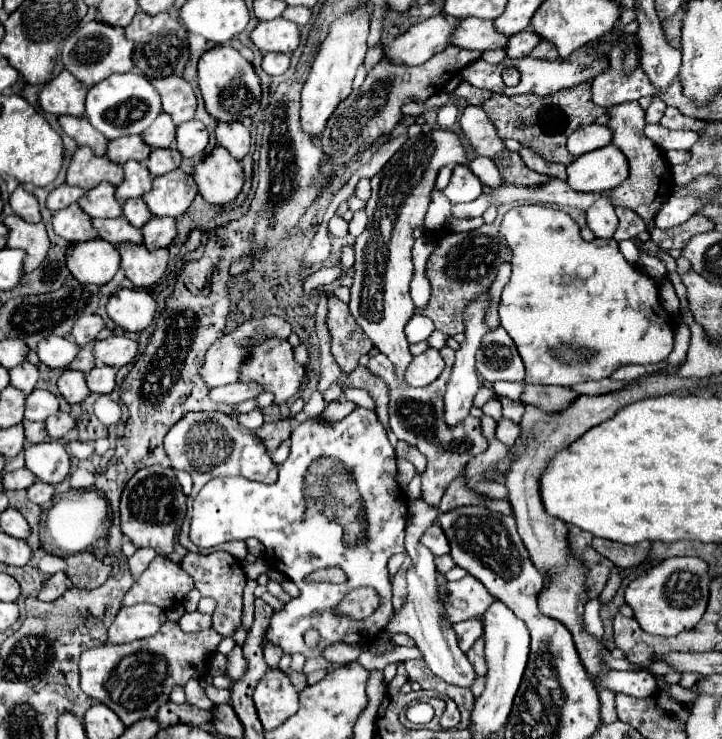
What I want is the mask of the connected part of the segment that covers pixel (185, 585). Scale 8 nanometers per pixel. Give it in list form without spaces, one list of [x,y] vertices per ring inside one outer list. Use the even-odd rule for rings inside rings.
[[[157,555],[157,559],[151,561],[145,573],[127,591],[123,605],[133,605],[131,599],[139,599],[137,603],[153,603],[161,609],[169,609],[181,605],[191,589],[193,579],[181,569],[181,565]]]

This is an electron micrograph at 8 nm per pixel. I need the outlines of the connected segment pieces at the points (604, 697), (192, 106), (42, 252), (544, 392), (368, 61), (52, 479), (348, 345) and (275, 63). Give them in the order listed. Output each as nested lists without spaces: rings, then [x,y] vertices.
[[[601,689],[599,699],[601,699],[601,719],[603,719],[603,723],[613,723],[617,719],[615,693],[609,691],[609,689]]]
[[[175,75],[175,77],[155,79],[153,85],[163,99],[163,111],[169,113],[177,125],[191,121],[195,117],[197,97],[191,85],[183,77]]]
[[[9,215],[5,219],[5,225],[9,227],[9,241],[7,247],[11,249],[25,249],[25,273],[37,269],[49,251],[49,237],[43,223],[27,223],[19,219],[17,215]]]
[[[525,383],[521,401],[525,405],[539,407],[541,411],[555,413],[555,411],[563,411],[563,407],[569,407],[577,397],[579,397],[579,393],[575,393],[573,389],[567,389],[567,387],[537,387],[537,385]]]
[[[383,43],[375,45],[375,47],[369,47],[367,51],[367,57],[365,57],[365,67],[371,69],[375,63],[379,63],[383,59]]]
[[[45,441],[25,449],[25,467],[33,471],[39,481],[59,485],[63,479],[67,479],[71,461],[65,447],[59,441]]]
[[[333,293],[327,295],[327,327],[331,333],[331,353],[345,373],[355,371],[359,357],[367,355],[375,345],[357,327],[349,315],[349,307]]]
[[[265,53],[261,67],[263,67],[263,71],[265,71],[267,75],[283,75],[283,73],[287,73],[289,63],[291,63],[291,57],[289,57],[289,55]]]

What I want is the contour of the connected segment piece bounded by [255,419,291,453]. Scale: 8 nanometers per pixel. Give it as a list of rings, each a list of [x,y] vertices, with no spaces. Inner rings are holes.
[[[287,419],[285,421],[277,421],[277,423],[263,423],[263,427],[255,431],[255,435],[263,441],[267,451],[273,453],[285,439],[289,439],[291,427],[289,427]]]

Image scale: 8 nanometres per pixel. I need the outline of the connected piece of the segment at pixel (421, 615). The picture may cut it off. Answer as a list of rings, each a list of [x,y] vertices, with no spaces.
[[[417,497],[409,501],[409,519],[407,519],[407,529],[405,529],[405,549],[407,555],[411,557],[411,565],[407,569],[407,599],[399,611],[393,613],[391,621],[387,623],[387,629],[379,631],[377,641],[373,643],[389,643],[393,635],[397,633],[407,633],[417,647],[421,649],[429,669],[443,681],[457,685],[457,687],[473,687],[475,683],[475,671],[471,663],[467,661],[467,655],[459,649],[457,645],[457,635],[453,631],[453,625],[443,619],[443,601],[437,589],[437,567],[433,563],[433,555],[427,547],[421,545],[421,535],[427,531],[427,527],[435,525],[439,519],[439,509],[429,505],[423,497]]]

